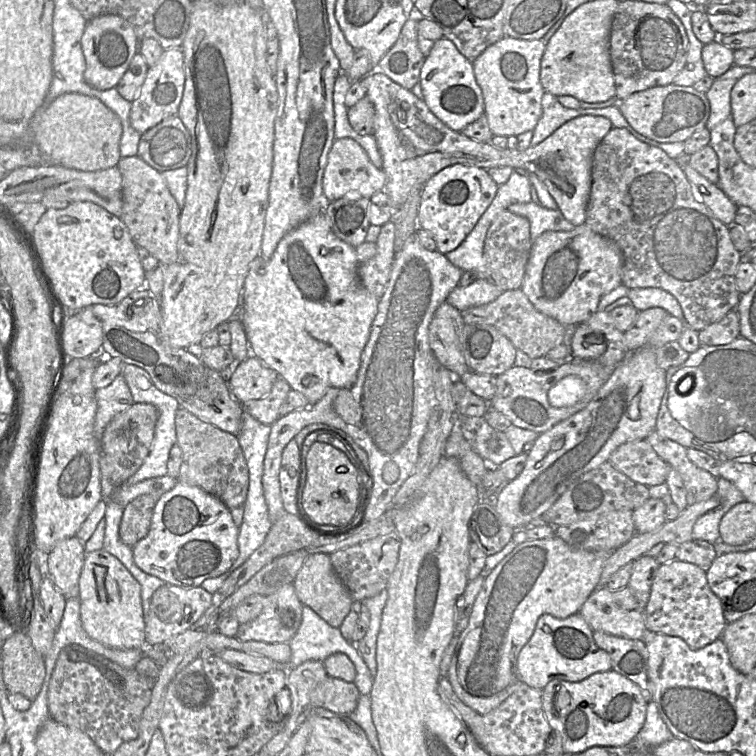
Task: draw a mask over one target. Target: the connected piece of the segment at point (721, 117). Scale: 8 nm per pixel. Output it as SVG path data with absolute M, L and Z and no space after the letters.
M715 79L705 93L710 110L705 127L711 130L731 115L730 94L737 79Z

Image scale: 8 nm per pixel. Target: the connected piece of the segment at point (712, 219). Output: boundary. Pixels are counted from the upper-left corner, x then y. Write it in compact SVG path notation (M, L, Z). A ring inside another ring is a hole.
M612 127L593 152L591 175L592 183L585 224L595 233L612 241L620 249L623 256L621 274L623 285L629 289L657 287L669 292L677 299L682 308L685 325L697 331L701 331L709 325L720 321L728 312L737 309L742 294L737 288L736 273L739 264L742 262L742 253L733 245L729 226L717 219L712 211L696 197L683 171L683 167L675 159L670 158L662 149L637 140L626 128Z

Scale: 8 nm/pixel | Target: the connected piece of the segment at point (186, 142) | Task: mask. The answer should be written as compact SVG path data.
M178 115L162 120L141 134L137 155L159 172L186 167L192 153L191 137Z

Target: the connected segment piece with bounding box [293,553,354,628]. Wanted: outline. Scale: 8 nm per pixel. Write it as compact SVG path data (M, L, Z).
M311 553L304 561L293 584L295 592L303 605L311 607L331 626L339 628L348 614L354 599L336 574L330 555L326 553Z

